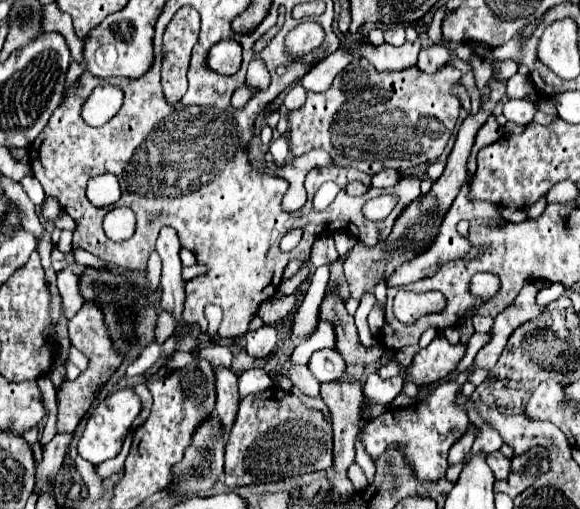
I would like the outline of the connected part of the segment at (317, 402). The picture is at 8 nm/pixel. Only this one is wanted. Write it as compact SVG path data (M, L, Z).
M293 386L292 393L298 396L299 400L309 406L309 408L317 408L319 412L325 412L325 420L329 420L329 408L325 408L325 402L321 398L309 398L309 396L303 394L296 386Z

